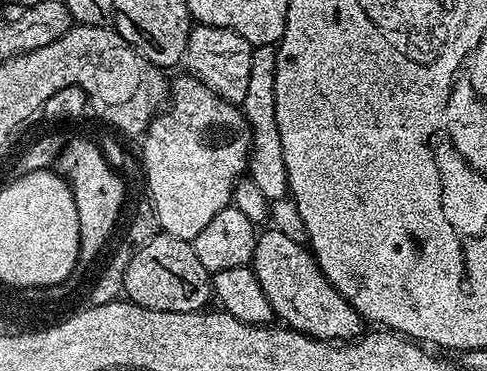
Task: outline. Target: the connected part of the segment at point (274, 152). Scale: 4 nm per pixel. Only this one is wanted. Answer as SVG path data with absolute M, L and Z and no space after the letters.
M272 43L254 46L251 57L251 77L247 80L247 97L239 105L245 113L251 142L249 145L248 178L259 185L266 201L286 198L289 190L287 169L283 161L283 145L279 141L279 125L275 121L275 65L277 49Z

